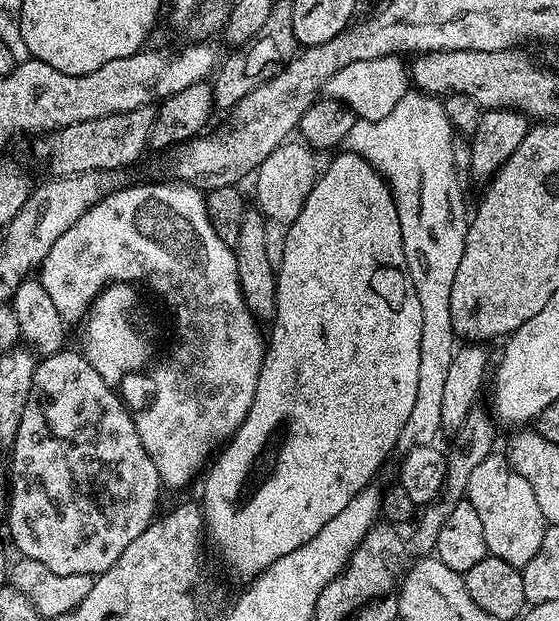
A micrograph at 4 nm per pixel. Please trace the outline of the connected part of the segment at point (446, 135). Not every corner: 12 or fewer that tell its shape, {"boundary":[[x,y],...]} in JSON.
{"boundary":[[440,97],[360,119],[348,149],[388,181],[423,308],[401,433],[442,433],[459,345],[451,284],[470,215]]}

